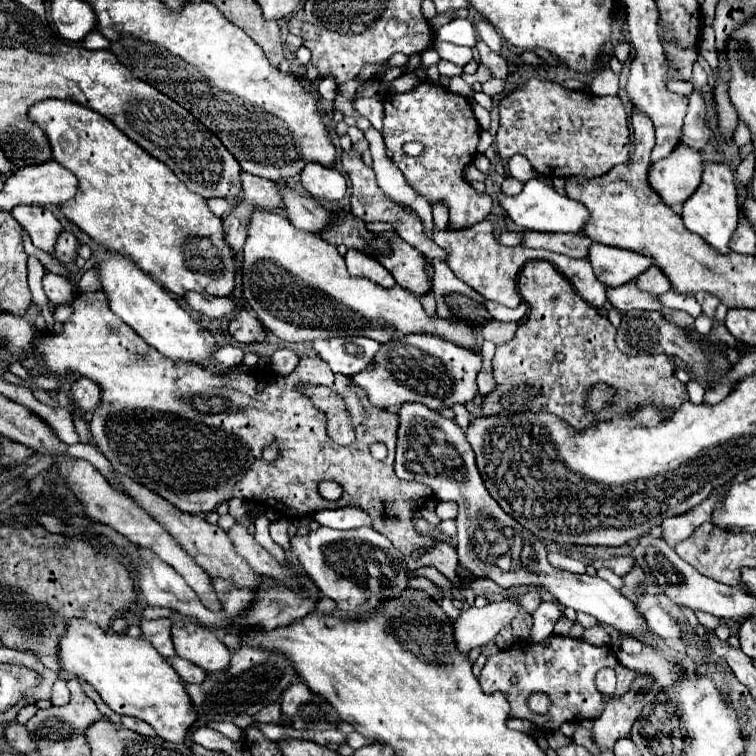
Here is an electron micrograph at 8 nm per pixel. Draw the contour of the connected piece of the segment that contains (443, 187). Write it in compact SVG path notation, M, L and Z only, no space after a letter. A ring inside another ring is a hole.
M421 82L419 86L415 86L413 90L405 92L405 94L387 94L385 98L385 116L383 116L383 138L385 138L385 148L391 152L391 160L393 164L403 172L407 184L419 194L423 196L431 206L443 202L449 208L449 228L451 230L461 230L461 228L469 228L481 220L487 218L487 214L491 212L491 196L487 192L477 192L465 178L463 178L463 170L467 164L473 162L475 154L477 154L477 142L479 142L479 124L473 116L473 106L471 106L471 98L461 96L461 94L453 94L447 88L439 86L439 84L429 84L429 82ZM405 142L421 142L425 146L423 154L419 156L407 156L403 154L401 146Z

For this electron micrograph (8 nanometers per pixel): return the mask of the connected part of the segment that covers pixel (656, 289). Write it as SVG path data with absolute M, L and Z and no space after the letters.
M647 268L645 272L641 272L637 278L637 288L641 292L647 292L647 294L653 294L653 296L659 296L663 292L669 292L669 280L665 280L665 276L661 276L661 272L657 272L657 268Z

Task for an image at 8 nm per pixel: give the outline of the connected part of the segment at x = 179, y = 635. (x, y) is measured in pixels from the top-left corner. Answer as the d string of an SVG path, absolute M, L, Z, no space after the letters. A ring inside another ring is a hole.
M175 620L171 638L177 656L197 664L205 672L219 672L229 668L231 650L219 640L219 636L205 626L189 620Z

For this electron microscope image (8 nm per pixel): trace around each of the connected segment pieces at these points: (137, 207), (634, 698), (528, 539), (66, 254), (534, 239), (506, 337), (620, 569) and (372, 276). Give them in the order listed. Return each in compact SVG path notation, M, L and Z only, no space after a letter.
M41 100L29 108L29 120L47 136L53 150L53 160L71 170L79 180L77 194L59 206L67 220L87 232L99 246L129 258L133 256L133 262L143 272L151 274L163 288L177 296L183 296L189 290L213 296L231 294L235 286L235 254L223 240L221 220L209 210L205 198L195 196L185 188L171 168L129 140L121 130L117 130L115 124L111 124L109 118L73 100Z
M637 674L631 688L617 700L611 700L603 714L595 720L593 738L601 750L613 748L619 738L629 736L633 722L641 716L645 704L651 704L661 688L651 676Z
M417 402L401 404L397 418L399 430L395 474L401 480L415 480L429 486L437 502L457 502L459 512L455 524L461 566L465 566L477 578L493 580L503 590L519 584L543 586L563 606L571 606L577 612L587 612L599 622L623 632L645 632L645 620L639 618L635 604L629 602L609 582L601 580L599 576L573 574L549 564L547 546L537 536L533 536L533 532L525 530L513 516L503 512L503 508L487 492L475 464L473 448L465 438L465 430L457 426L455 420L449 420Z
M61 232L55 246L55 258L69 264L75 260L75 256L77 256L77 238L69 232Z
M521 232L521 244L527 248L543 248L571 258L587 258L589 240L585 234L549 234L549 232Z
M487 320L483 322L483 336L495 344L509 342L519 328L517 322L501 322L501 320Z
M618 556L615 557L615 560L597 560L597 562L593 562L593 566L597 570L599 568L609 568L609 570L613 570L618 576L623 577L631 570L633 560L628 556Z
M349 250L345 254L345 262L347 262L347 270L349 270L351 276L361 276L361 278L373 280L375 284L379 284L383 288L393 288L395 286L395 278L379 262L365 256L363 252Z

